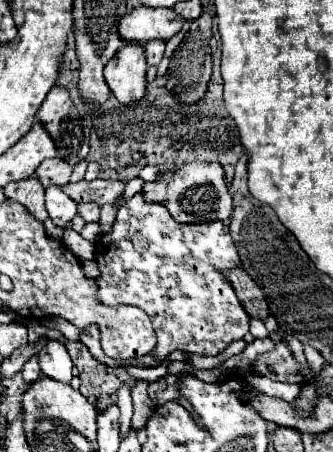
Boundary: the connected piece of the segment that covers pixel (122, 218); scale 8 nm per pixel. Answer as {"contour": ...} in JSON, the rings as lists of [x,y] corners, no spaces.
{"contour":[[[142,192],[134,194],[132,198],[116,202],[114,208],[116,208],[116,220],[112,224],[112,230],[96,238],[96,262],[100,266],[100,278],[96,280],[96,284],[100,302],[104,306],[132,304],[142,308],[152,318],[152,326],[158,336],[158,344],[148,356],[130,362],[134,366],[156,366],[174,350],[216,356],[222,350],[226,350],[230,342],[244,338],[244,334],[248,332],[250,316],[238,302],[234,288],[228,284],[228,280],[224,280],[222,270],[216,270],[216,268],[230,268],[228,264],[240,264],[238,250],[226,226],[222,222],[180,224],[172,220],[172,216],[166,212],[162,204],[148,204]]]}

